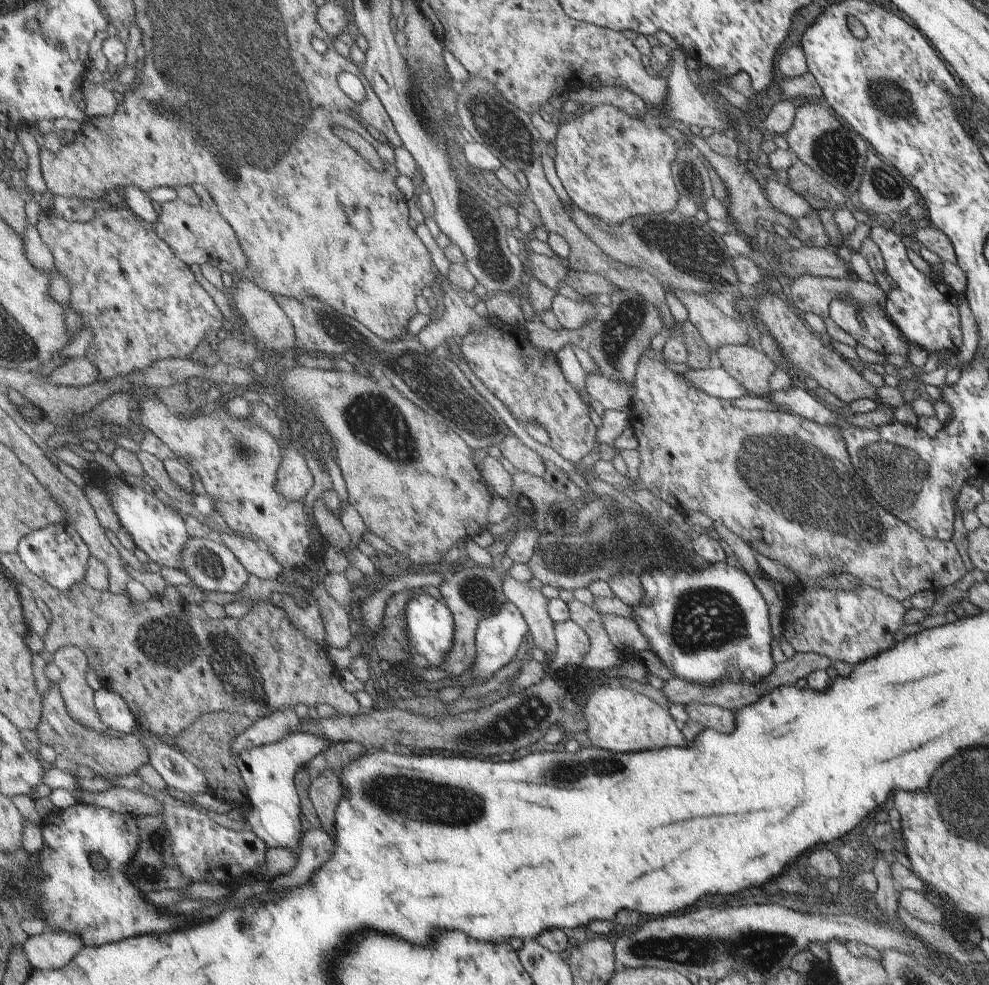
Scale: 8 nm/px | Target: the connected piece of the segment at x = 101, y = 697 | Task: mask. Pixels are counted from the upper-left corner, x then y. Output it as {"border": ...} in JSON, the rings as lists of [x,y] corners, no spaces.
{"border":[[[103,686],[94,694],[94,700],[105,726],[125,734],[134,732],[137,718],[118,691]]]}

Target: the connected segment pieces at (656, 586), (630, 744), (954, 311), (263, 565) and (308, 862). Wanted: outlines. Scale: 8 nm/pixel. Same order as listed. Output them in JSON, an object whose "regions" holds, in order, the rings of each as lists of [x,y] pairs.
{"regions":[[[[722,562],[710,563],[707,568],[697,567],[691,572],[690,568],[674,570],[660,566],[642,572],[639,579],[644,588],[644,598],[636,608],[630,606],[634,612],[632,620],[646,636],[650,650],[676,678],[700,686],[720,684],[726,678],[756,684],[774,670],[774,660],[770,656],[770,610],[748,574]]],[[[617,685],[599,686],[588,694],[587,700],[582,716],[587,723],[586,732],[592,747],[613,753],[632,753],[687,744],[668,710],[640,692]]],[[[882,226],[872,227],[869,235],[882,253],[885,272],[896,281],[897,286],[888,292],[883,308],[895,321],[909,342],[917,343],[927,351],[949,350],[953,353],[962,346],[960,315],[956,304],[955,293],[945,284],[939,285],[928,279],[910,263],[907,254],[907,241],[898,232],[886,230]]],[[[223,532],[217,537],[234,551],[251,574],[269,580],[277,580],[279,576],[285,574],[285,567],[282,566],[281,560],[263,544],[257,543],[255,538],[252,540],[246,536],[238,536],[237,533]]],[[[312,830],[304,835],[302,846],[300,847],[302,858],[300,864],[289,874],[277,876],[268,882],[267,890],[279,891],[282,888],[301,886],[312,880],[314,870],[322,868],[326,860],[334,852],[334,838],[326,830]]]]}

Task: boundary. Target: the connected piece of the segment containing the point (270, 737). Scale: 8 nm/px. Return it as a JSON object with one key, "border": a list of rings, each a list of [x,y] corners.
{"border":[[[292,707],[284,712],[280,710],[279,713],[268,715],[268,718],[257,719],[254,726],[234,742],[233,752],[237,753],[238,758],[244,750],[276,744],[290,736],[296,736],[300,734],[304,721],[304,718],[300,718]]]}

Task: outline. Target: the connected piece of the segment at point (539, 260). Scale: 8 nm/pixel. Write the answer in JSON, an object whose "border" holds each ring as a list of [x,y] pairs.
{"border":[[[524,248],[522,256],[525,259],[526,271],[532,278],[552,290],[558,290],[560,282],[565,280],[568,273],[564,261],[556,256],[540,255],[529,248]]]}

